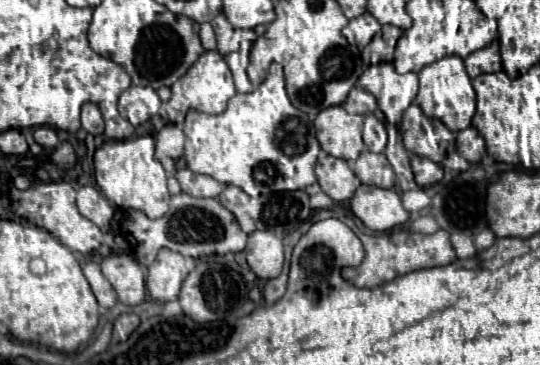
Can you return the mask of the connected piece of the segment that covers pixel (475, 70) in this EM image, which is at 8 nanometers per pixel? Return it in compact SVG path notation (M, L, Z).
M494 40L490 46L472 52L466 60L466 72L470 78L476 78L486 72L500 72L502 70L502 58L498 50L498 42Z

